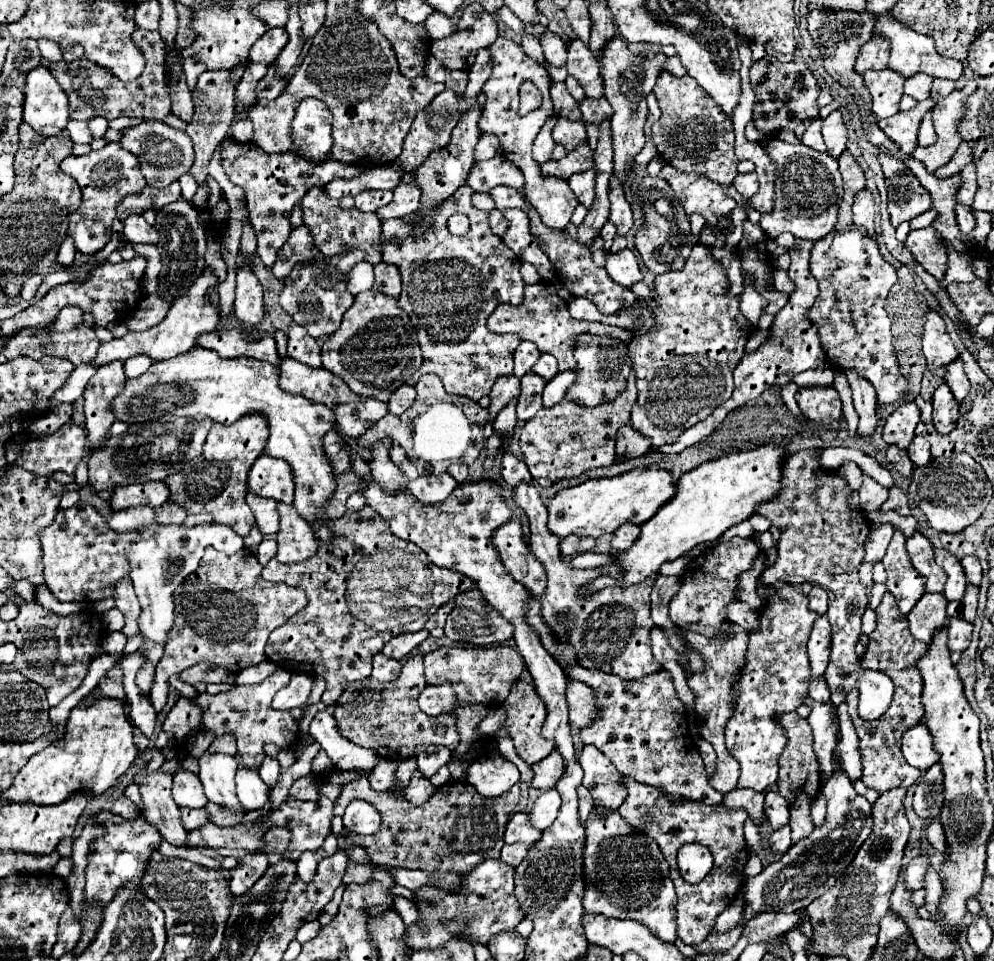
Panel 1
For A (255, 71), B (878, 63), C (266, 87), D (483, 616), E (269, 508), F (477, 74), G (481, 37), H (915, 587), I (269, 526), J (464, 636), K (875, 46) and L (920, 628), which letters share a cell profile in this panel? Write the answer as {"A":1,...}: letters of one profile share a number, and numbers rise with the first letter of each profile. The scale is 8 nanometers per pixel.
{"A":1,"B":2,"C":3,"D":4,"E":5,"F":6,"G":7,"H":8,"I":5,"J":4,"K":2,"L":9}

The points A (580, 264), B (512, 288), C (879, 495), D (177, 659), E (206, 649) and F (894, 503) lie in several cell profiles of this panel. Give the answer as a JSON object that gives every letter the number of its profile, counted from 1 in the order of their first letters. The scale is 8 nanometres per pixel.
{"A":1,"B":2,"C":3,"D":4,"E":4,"F":5}

